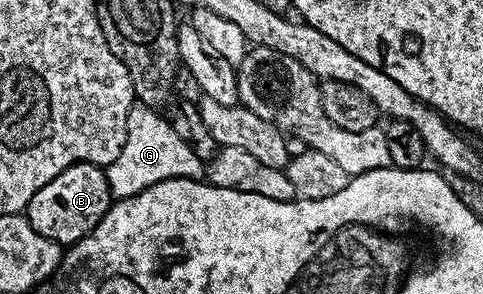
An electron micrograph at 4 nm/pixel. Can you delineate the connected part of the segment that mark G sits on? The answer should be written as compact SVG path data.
M134 103L130 107L122 155L118 155L118 159L114 159L114 163L106 169L108 186L113 198L138 195L146 187L162 183L166 179L175 177L200 179L205 176L205 162L200 161L198 156L190 151L190 147L178 137L178 131L174 131L171 123L156 113L159 112L150 105Z

